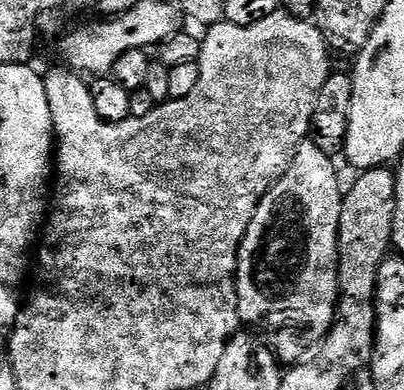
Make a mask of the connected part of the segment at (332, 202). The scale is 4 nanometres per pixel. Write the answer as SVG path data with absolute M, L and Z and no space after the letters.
M304 142L295 151L287 173L263 195L243 239L242 259L235 272L239 318L244 325L260 324L271 332L269 343L284 365L294 366L310 357L323 343L337 319L339 303L339 223L344 193L339 192L336 161L317 146Z

